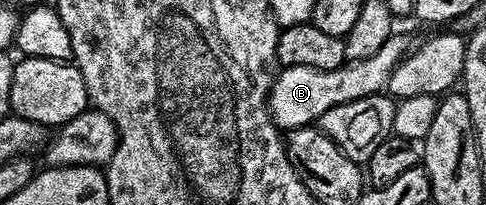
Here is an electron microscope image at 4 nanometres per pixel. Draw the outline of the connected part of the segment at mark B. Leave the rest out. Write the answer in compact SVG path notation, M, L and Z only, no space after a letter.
M376 54L368 60L346 62L340 68L332 70L312 68L311 65L285 66L275 75L270 86L267 98L270 118L281 131L289 132L315 123L324 112L339 107L340 104L381 93L389 85L393 72L386 64L388 62Z

